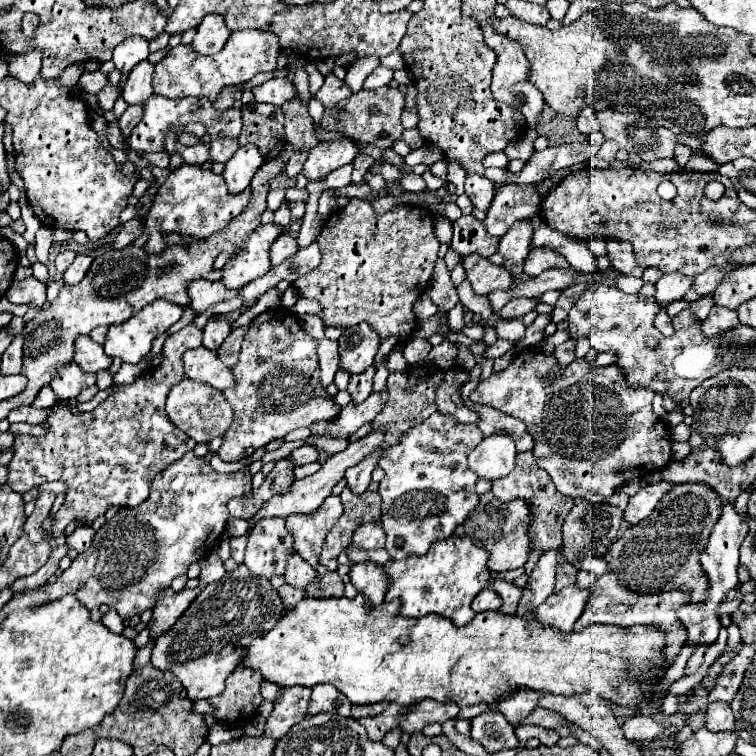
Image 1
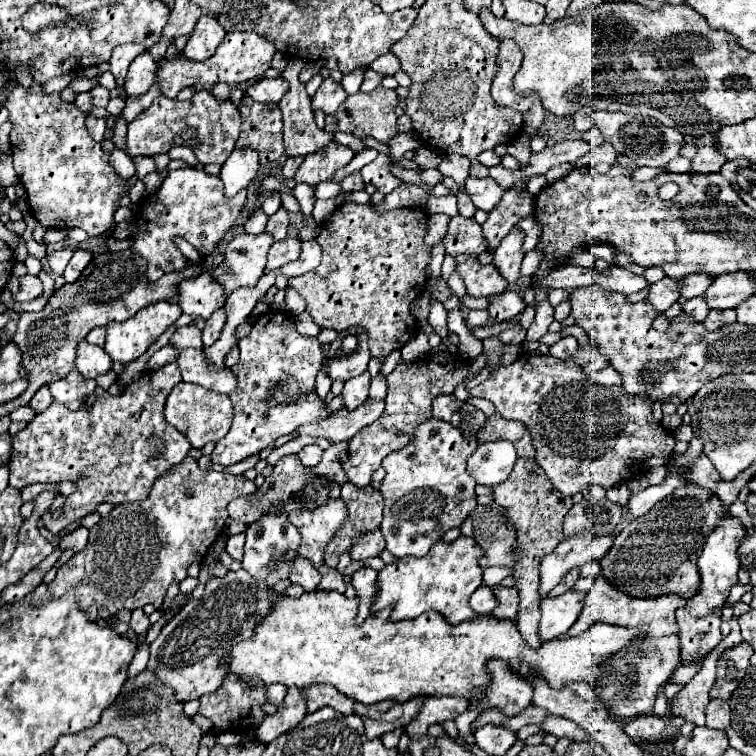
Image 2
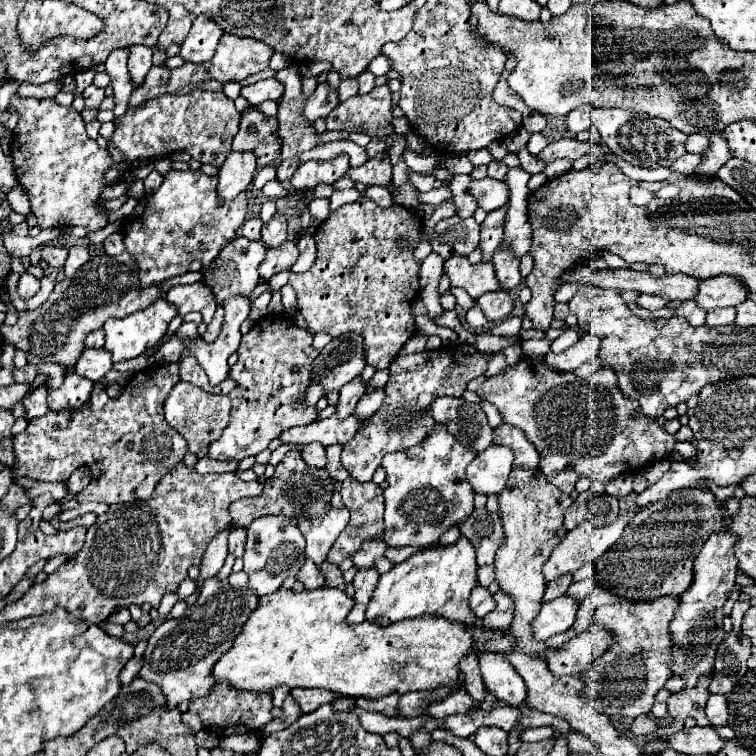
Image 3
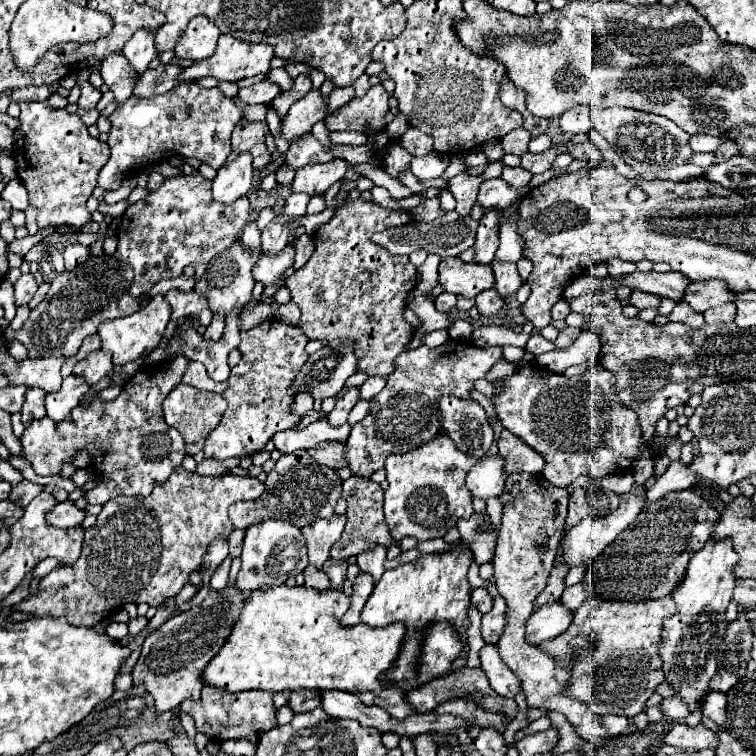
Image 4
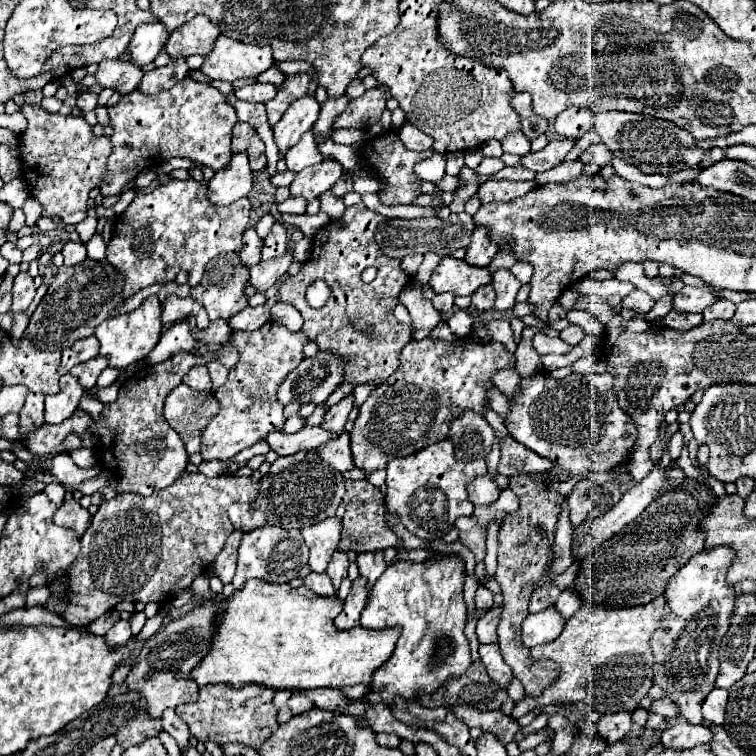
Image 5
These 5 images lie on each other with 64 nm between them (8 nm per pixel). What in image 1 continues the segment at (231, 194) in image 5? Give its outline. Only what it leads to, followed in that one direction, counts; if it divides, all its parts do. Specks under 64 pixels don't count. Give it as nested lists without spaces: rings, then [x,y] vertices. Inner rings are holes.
[[[248,144],[248,146],[238,148],[236,154],[226,162],[224,172],[222,172],[222,176],[226,180],[226,186],[228,186],[228,192],[238,194],[244,188],[248,188],[252,176],[262,166],[262,162],[264,160],[262,160],[256,146]]]

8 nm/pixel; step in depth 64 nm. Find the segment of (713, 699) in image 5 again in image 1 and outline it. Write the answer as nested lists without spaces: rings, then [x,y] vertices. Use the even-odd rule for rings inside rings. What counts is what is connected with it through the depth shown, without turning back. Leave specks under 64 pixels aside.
[[[710,702],[706,710],[706,728],[712,732],[734,730],[734,714],[726,702]]]

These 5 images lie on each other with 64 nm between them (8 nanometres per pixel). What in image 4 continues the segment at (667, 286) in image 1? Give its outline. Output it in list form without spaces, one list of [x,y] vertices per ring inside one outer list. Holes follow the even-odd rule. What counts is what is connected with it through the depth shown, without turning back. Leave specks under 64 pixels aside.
[[[632,292],[628,298],[628,304],[636,306],[638,310],[648,310],[648,308],[656,308],[660,304],[660,296],[652,296],[648,292]]]

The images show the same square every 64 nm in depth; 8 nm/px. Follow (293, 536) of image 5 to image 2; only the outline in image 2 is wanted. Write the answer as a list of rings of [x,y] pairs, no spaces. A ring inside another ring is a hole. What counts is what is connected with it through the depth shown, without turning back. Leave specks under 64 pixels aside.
[[[266,514],[246,528],[242,568],[256,580],[256,584],[264,584],[266,588],[272,590],[280,580],[286,580],[290,576],[292,560],[296,560],[298,556],[298,546],[300,532],[286,518],[286,514]]]

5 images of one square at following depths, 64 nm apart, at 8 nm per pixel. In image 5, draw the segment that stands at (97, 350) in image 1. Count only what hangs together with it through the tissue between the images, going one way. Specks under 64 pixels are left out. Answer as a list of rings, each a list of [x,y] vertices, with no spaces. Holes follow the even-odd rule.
[[[96,356],[96,358],[88,360],[88,362],[76,364],[76,366],[70,370],[70,374],[78,378],[78,382],[80,382],[80,386],[82,386],[84,390],[90,390],[90,388],[96,384],[98,376],[102,374],[102,370],[104,370],[106,366],[108,366],[108,358]]]

